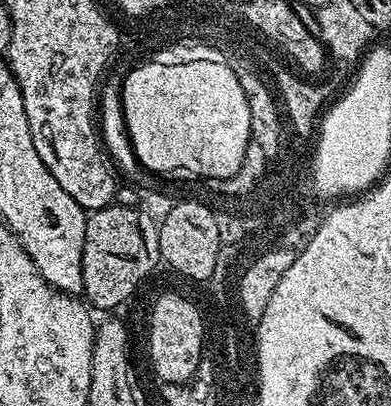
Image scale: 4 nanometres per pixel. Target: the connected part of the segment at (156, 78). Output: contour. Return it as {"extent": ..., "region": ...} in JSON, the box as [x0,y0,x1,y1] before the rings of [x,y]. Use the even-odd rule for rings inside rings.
{"extent":[122,65,251,175],"region":[[[136,65],[127,72],[127,78],[122,89],[124,121],[127,124],[127,133],[131,137],[131,143],[135,149],[135,155],[144,168],[151,173],[159,169],[190,169],[191,171],[203,171],[203,175],[231,175],[235,167],[239,167],[239,155],[243,155],[243,146],[250,141],[251,119],[248,97],[239,87],[238,78],[233,72],[229,73],[223,67],[210,67],[210,65],[193,65],[191,67],[145,67]]]}

